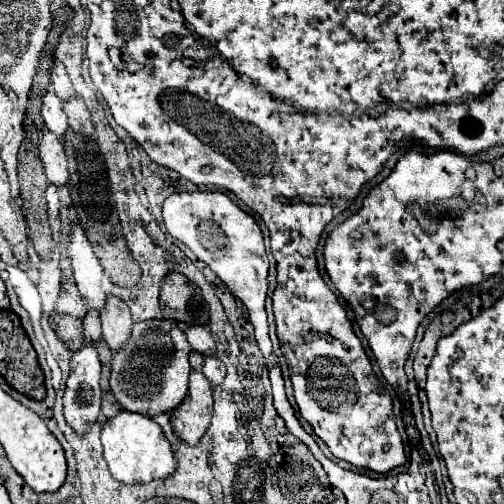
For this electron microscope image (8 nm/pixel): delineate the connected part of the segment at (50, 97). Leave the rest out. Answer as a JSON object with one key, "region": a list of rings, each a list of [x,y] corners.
{"region":[[[46,92],[44,94],[44,104],[42,104],[42,118],[46,122],[46,128],[50,132],[54,132],[58,138],[64,138],[64,134],[68,132],[68,118],[64,114],[62,102],[54,92]]]}

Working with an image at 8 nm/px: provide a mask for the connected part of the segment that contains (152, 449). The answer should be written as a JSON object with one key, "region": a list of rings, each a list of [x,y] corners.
{"region":[[[122,410],[118,416],[104,422],[100,440],[104,446],[104,458],[108,462],[108,468],[118,482],[146,484],[158,478],[172,476],[178,468],[172,446],[166,440],[162,428],[148,416]]]}

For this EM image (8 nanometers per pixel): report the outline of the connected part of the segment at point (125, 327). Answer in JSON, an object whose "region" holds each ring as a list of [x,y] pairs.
{"region":[[[108,296],[106,308],[100,312],[100,318],[102,318],[102,338],[106,340],[110,350],[118,352],[118,348],[126,344],[132,332],[130,308],[120,298]]]}

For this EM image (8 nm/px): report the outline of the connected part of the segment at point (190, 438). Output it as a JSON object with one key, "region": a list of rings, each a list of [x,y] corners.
{"region":[[[198,370],[190,374],[190,390],[184,402],[172,412],[172,430],[180,440],[194,446],[200,444],[212,420],[212,384]]]}

